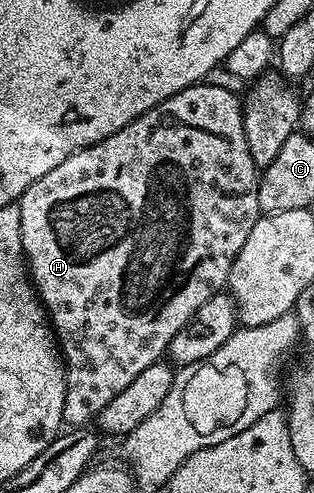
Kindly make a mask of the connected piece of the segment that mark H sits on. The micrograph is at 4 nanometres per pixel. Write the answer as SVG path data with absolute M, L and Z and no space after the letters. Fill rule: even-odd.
M199 83L190 85L184 91L164 99L164 103L152 107L144 115L132 119L132 123L128 123L128 127L120 127L120 131L116 131L116 135L108 135L108 139L90 145L86 149L78 149L72 155L68 155L68 159L64 159L64 163L60 163L60 167L52 167L52 171L48 171L48 175L36 179L36 183L32 183L32 187L28 187L28 191L22 193L17 206L20 211L20 235L24 243L30 280L33 281L35 289L38 290L38 297L47 311L51 325L54 327L54 336L58 338L58 347L62 359L66 363L66 390L64 391L64 415L62 420L67 426L89 426L100 415L100 411L104 411L104 407L108 407L108 403L112 403L112 399L116 399L116 395L120 395L120 391L124 391L124 387L128 387L128 383L132 383L132 379L136 379L136 375L140 375L140 371L144 371L144 367L152 367L152 363L163 360L164 354L169 350L172 343L172 335L176 335L176 331L180 331L180 327L184 327L184 323L188 323L188 319L192 319L192 315L196 315L196 311L200 311L200 307L204 303L208 303L208 299L212 299L212 295L221 293L227 288L226 280L232 271L232 263L236 259L236 255L240 255L240 247L244 247L248 234L252 232L252 227L258 222L260 216L258 207L259 176L258 166L252 163L252 155L248 155L248 139L244 139L244 119L242 118L242 101L239 94L226 91L221 87Z

